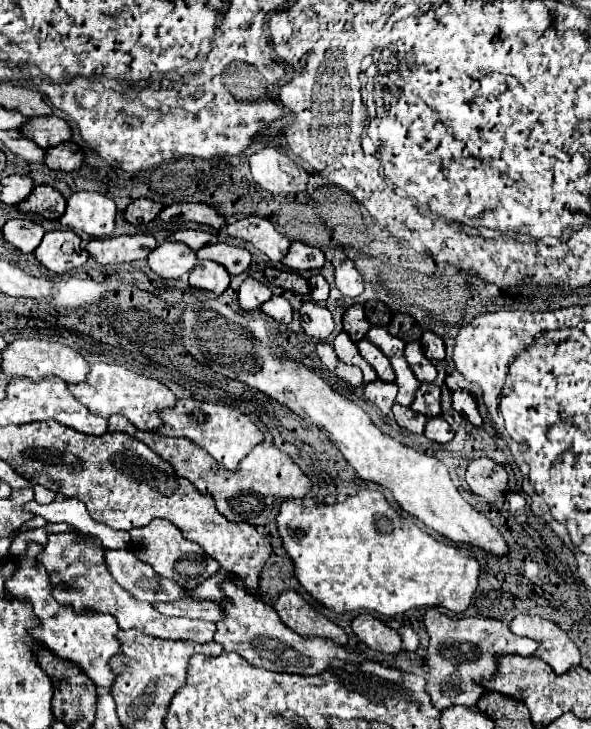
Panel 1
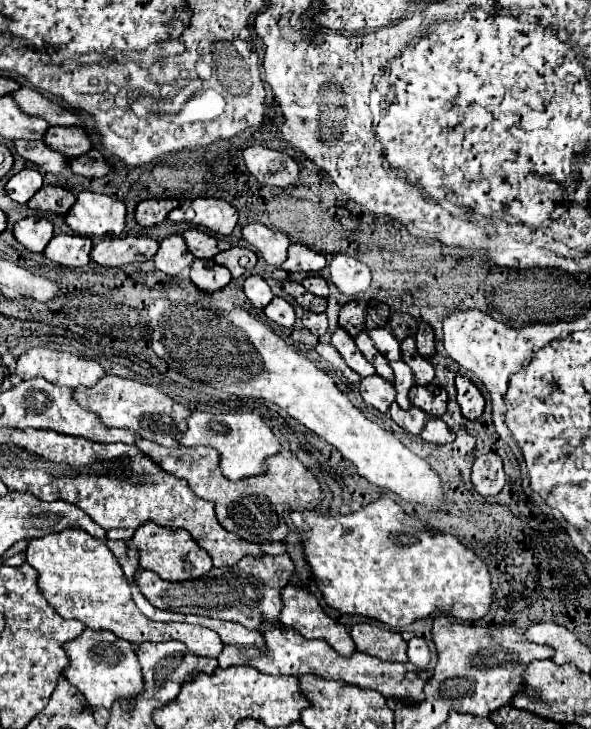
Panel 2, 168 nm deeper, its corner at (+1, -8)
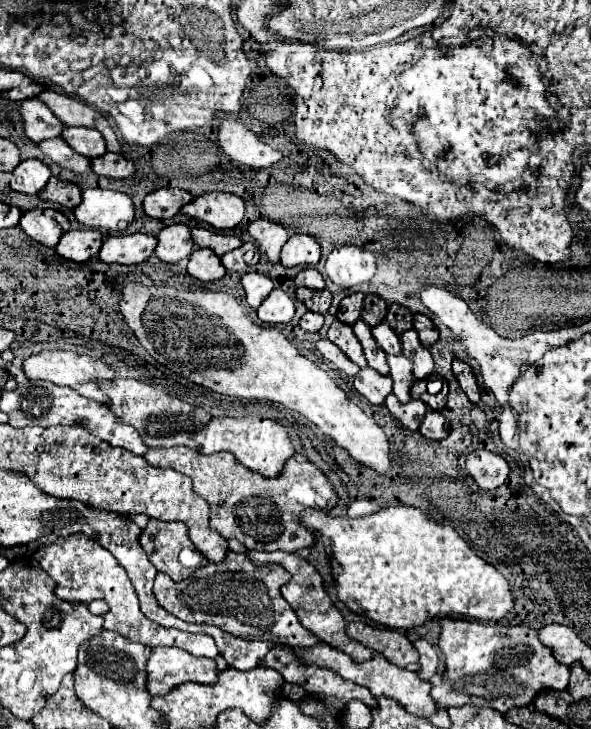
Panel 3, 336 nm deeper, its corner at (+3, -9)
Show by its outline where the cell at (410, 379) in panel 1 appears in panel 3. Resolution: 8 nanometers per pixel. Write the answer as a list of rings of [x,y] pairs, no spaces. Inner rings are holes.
[[[388,355],[388,365],[390,365],[390,377],[394,381],[392,393],[400,399],[400,403],[408,403],[410,389],[416,381],[412,373],[412,361],[406,359],[404,355]]]

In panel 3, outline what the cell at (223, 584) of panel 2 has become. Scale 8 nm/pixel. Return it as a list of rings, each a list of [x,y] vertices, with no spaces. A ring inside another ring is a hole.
[[[228,551],[222,563],[208,563],[180,583],[172,581],[166,573],[158,573],[154,595],[174,617],[188,623],[210,623],[240,639],[260,639],[290,647],[312,647],[322,643],[320,637],[302,627],[288,601],[282,597],[280,587],[288,581],[290,575],[282,567],[256,567],[244,553]]]

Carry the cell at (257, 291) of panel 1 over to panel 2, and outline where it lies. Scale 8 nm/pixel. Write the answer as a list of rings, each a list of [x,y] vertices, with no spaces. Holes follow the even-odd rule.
[[[248,276],[244,282],[244,294],[248,296],[248,300],[252,302],[254,308],[264,308],[274,298],[270,286],[266,284],[266,280],[262,276]]]

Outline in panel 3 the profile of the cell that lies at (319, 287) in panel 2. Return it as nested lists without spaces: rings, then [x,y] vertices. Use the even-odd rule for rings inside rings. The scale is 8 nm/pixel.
[[[312,267],[300,271],[300,273],[296,275],[294,283],[296,283],[298,287],[304,285],[304,287],[312,287],[312,289],[324,289],[324,279],[322,279],[322,275],[320,275],[316,269],[312,269]]]

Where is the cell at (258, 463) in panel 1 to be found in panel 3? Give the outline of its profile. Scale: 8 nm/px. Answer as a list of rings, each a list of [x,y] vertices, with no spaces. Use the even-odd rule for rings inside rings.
[[[172,447],[172,449],[148,449],[144,455],[152,467],[166,467],[176,469],[182,475],[188,475],[194,483],[194,493],[208,501],[210,505],[210,529],[220,533],[224,539],[238,539],[246,549],[256,551],[300,551],[314,545],[314,535],[298,523],[298,515],[312,507],[312,509],[332,509],[338,503],[338,493],[334,485],[328,481],[328,477],[310,461],[300,461],[296,457],[288,459],[282,473],[274,479],[262,477],[260,473],[254,473],[240,465],[232,453],[214,453],[214,455],[202,455],[188,447]]]

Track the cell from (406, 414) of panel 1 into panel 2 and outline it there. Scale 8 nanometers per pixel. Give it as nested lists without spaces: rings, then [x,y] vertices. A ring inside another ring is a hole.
[[[396,402],[390,406],[390,418],[400,426],[404,428],[406,432],[410,434],[420,434],[422,428],[426,426],[426,420],[428,420],[428,414],[418,410],[418,408],[410,408],[410,410],[402,410]]]

